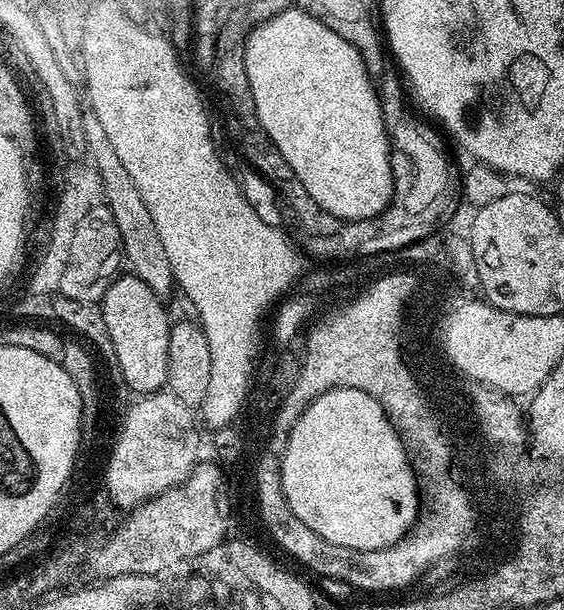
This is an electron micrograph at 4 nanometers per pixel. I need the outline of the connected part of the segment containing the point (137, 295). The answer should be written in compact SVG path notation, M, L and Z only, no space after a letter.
M121 275L110 283L99 304L115 347L115 369L117 373L121 372L126 387L137 393L133 395L162 392L169 380L167 351L171 340L171 316L165 310L166 302L147 283L143 283L142 279L134 275Z

